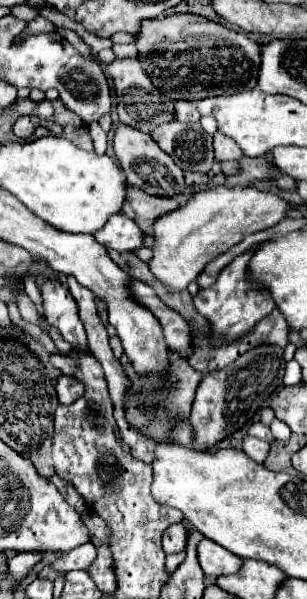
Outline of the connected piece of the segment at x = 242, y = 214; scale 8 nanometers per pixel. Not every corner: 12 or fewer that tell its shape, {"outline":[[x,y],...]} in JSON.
{"outline":[[218,186],[154,222],[148,266],[184,290],[290,204]]}

